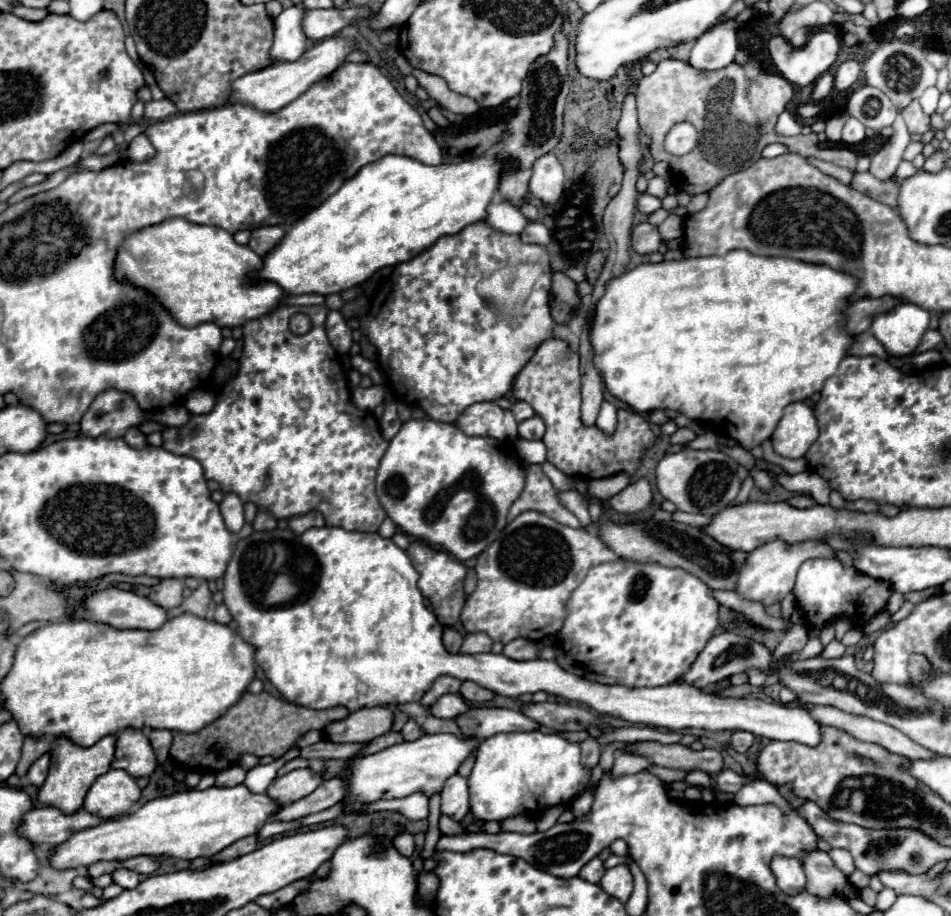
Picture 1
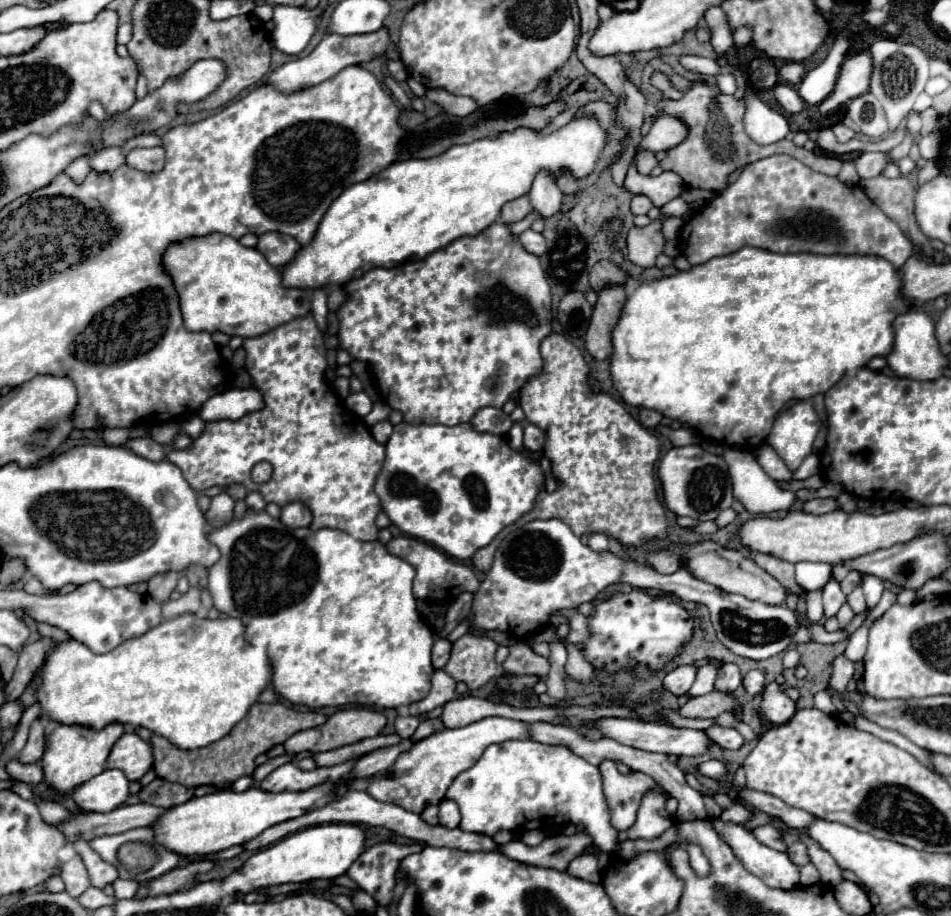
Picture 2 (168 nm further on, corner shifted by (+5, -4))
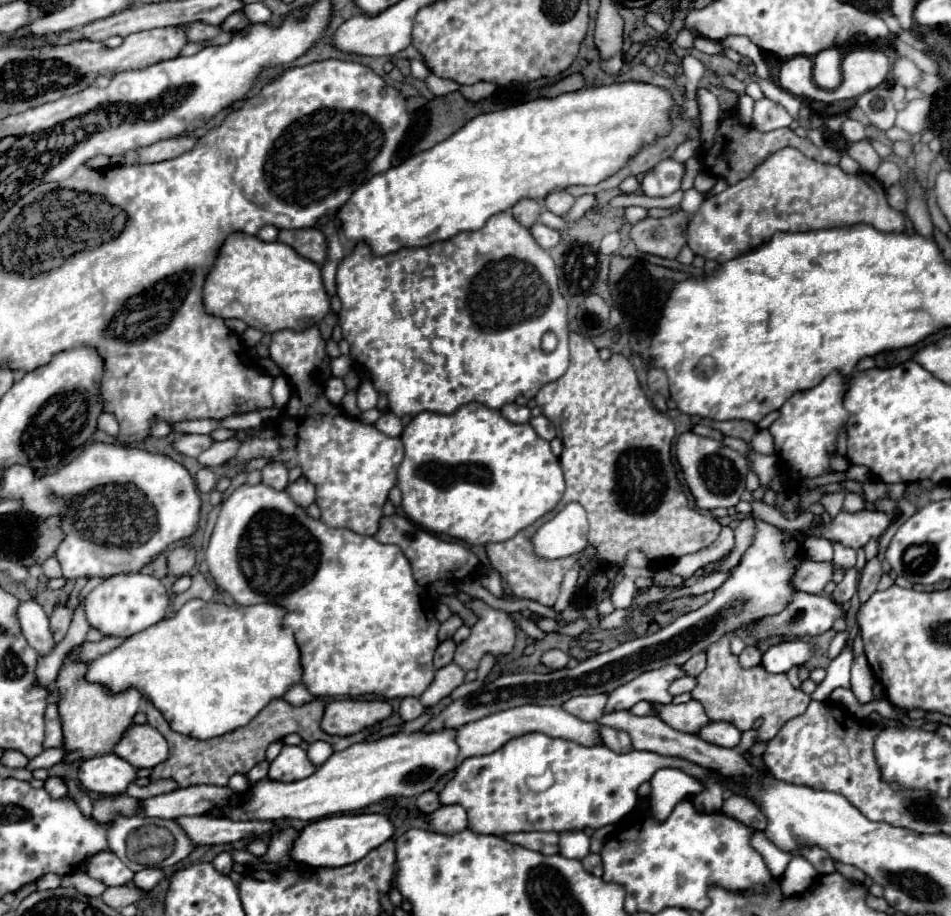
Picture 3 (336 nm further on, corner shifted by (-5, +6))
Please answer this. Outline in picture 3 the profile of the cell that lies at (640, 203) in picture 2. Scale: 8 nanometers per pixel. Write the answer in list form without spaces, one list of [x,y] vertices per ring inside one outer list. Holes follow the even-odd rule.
[[[667,158],[645,174],[645,178],[641,182],[641,188],[651,198],[671,196],[675,190],[679,190],[683,172],[685,172],[683,164]]]

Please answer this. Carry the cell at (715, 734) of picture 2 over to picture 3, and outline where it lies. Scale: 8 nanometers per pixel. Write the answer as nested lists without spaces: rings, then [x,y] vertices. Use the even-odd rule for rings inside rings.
[[[729,636],[717,640],[713,646],[709,646],[709,650],[707,650],[707,668],[697,676],[697,686],[695,686],[695,690],[691,694],[693,694],[693,698],[697,702],[703,704],[705,714],[709,716],[709,720],[729,722],[729,724],[737,726],[741,732],[751,730],[753,722],[757,718],[765,718],[765,716],[771,716],[771,720],[779,720],[777,724],[781,726],[783,720],[791,720],[791,718],[803,714],[805,708],[811,702],[811,698],[803,690],[795,690],[791,686],[791,682],[787,680],[787,674],[771,674],[763,666],[755,666],[755,668],[749,668],[749,670],[741,668],[737,664],[737,656],[733,656],[729,652]]]

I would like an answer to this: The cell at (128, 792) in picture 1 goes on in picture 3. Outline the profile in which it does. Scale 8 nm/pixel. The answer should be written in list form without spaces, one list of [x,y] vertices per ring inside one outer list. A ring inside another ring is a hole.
[[[113,752],[107,756],[83,760],[79,766],[79,782],[83,788],[103,796],[123,794],[127,786],[135,782],[135,778],[137,768]]]

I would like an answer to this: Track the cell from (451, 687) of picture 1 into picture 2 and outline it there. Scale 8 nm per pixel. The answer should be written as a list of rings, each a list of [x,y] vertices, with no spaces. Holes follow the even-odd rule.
[[[435,670],[431,684],[433,684],[433,686],[431,686],[431,692],[429,692],[423,700],[413,702],[413,704],[409,706],[411,716],[427,714],[427,712],[431,712],[433,708],[443,706],[443,704],[447,704],[449,700],[455,698],[455,680],[453,680],[447,672]]]

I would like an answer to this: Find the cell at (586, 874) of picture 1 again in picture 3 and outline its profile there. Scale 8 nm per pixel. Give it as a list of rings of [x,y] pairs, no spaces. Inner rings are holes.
[[[589,854],[589,856],[585,856],[581,862],[583,862],[585,870],[589,870],[591,874],[603,876],[603,862],[601,862],[601,856],[599,856],[599,854]]]

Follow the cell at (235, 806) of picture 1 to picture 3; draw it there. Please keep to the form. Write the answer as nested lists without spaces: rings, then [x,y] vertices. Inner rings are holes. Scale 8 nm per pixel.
[[[443,730],[433,734],[401,732],[375,742],[359,742],[343,752],[335,752],[309,778],[295,780],[289,784],[263,778],[255,782],[247,792],[239,794],[237,804],[213,808],[207,816],[227,816],[229,820],[299,818],[311,822],[329,814],[353,812],[391,796],[415,798],[431,790],[433,784],[455,766],[457,752],[459,748],[455,744],[455,730]]]

